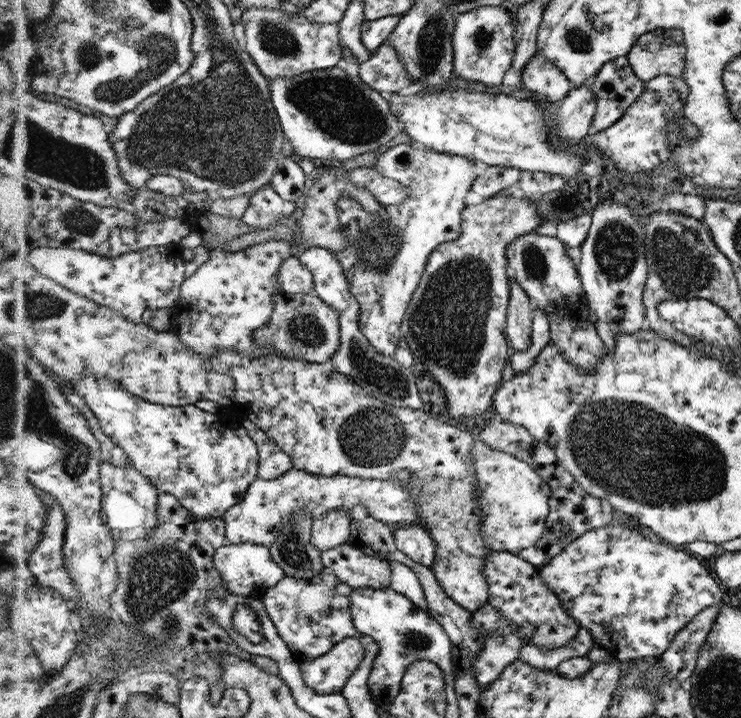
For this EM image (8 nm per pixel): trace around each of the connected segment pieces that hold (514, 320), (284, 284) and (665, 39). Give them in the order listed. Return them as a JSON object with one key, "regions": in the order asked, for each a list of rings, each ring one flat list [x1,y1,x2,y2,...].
{"regions":[[[516,279,511,280,511,300,508,305,507,336,514,352,526,352,532,346,531,324,534,306]],[[296,255,280,263,277,284,279,284,281,292,285,294,313,294,312,273,299,261]],[[654,29,643,34,627,54,632,70,644,82,660,75,681,77,687,66,687,47,678,29]]]}

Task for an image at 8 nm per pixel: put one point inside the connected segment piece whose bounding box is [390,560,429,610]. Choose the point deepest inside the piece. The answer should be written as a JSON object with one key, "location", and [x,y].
{"location":[403,579]}

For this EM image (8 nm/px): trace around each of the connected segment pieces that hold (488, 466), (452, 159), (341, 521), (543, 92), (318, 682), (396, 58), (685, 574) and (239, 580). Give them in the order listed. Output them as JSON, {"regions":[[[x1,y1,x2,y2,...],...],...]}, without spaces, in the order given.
{"regions":[[[476,440,470,454,479,480,477,490,480,495,475,501,481,514,481,535,485,543,492,551,512,554,534,545,546,528,551,487,527,463,506,452,494,450,481,440]],[[401,143,388,149,378,158,374,168,381,175,396,179,409,188,410,194,400,204,385,205,384,210,372,214,352,197,342,197,338,202,339,222,347,238,347,248,334,252,348,279,350,292,359,302,360,331,378,355,396,358,400,342,404,342,403,320,411,298,419,286,427,266,428,257,439,244,453,241,463,230,463,212,468,208,468,194,472,194,475,178,480,176,480,162,460,155,440,153,419,143]],[[337,508,311,524,311,543,321,552,349,542,352,512]],[[538,54,524,66,521,80,524,88,538,96,545,96,548,102,553,103,562,100,575,87,559,68]],[[358,637,345,638,330,652,312,660,303,660,299,663,306,686,312,687,318,694,341,694,342,687,350,675,358,668,364,656,364,647]],[[386,40,378,49,369,56,368,60,362,61,359,64,359,77,364,82,368,83,368,86,375,88,381,94,398,93,401,88,410,86,413,80,409,77,405,64,400,60,400,54,397,54,395,46,390,40]],[[620,524,589,530,538,569,543,583,555,592,579,628,588,630,595,644,620,661,658,658,670,648,676,633,690,624,704,609,720,603,722,598,718,582,708,576,708,570,696,557,688,556,666,542,652,542,646,539,641,530]],[[254,542,223,546,215,554,215,563,223,574,229,590,244,597,262,598,262,595,285,575,284,570,272,560,269,547]]]}

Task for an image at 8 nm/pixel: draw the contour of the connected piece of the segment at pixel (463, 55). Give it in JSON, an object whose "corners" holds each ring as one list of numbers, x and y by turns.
{"corners":[[479,6,458,14,452,37,457,76,486,86,498,86,515,58,514,39,514,20,501,6]]}

